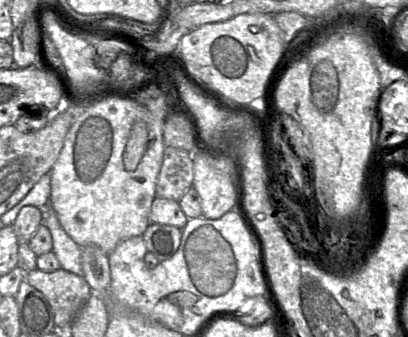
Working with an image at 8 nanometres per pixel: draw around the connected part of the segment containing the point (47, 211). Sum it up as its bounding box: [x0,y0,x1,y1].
[43,205,84,275]

